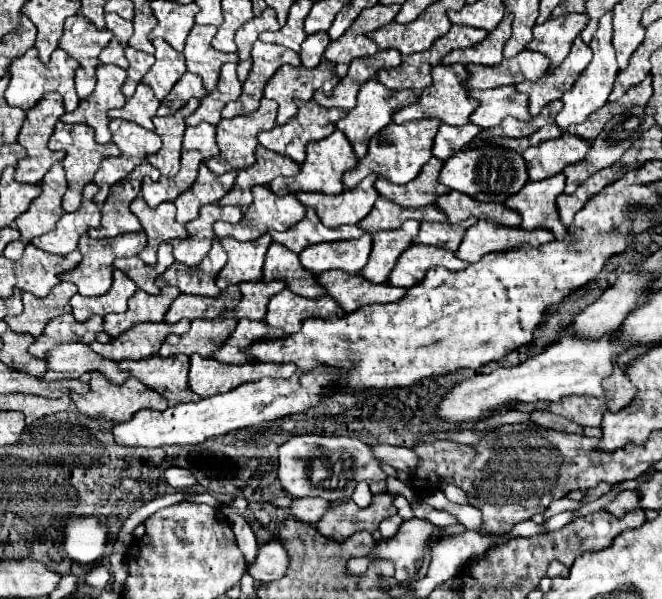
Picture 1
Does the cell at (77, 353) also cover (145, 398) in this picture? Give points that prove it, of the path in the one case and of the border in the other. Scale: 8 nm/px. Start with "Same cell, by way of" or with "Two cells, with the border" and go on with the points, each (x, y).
Two cells, with the border (87, 381), (95, 372), (105, 374), (105, 377), (108, 377), (108, 380), (110, 380), (110, 382), (114, 382), (114, 384), (124, 383), (131, 377)

